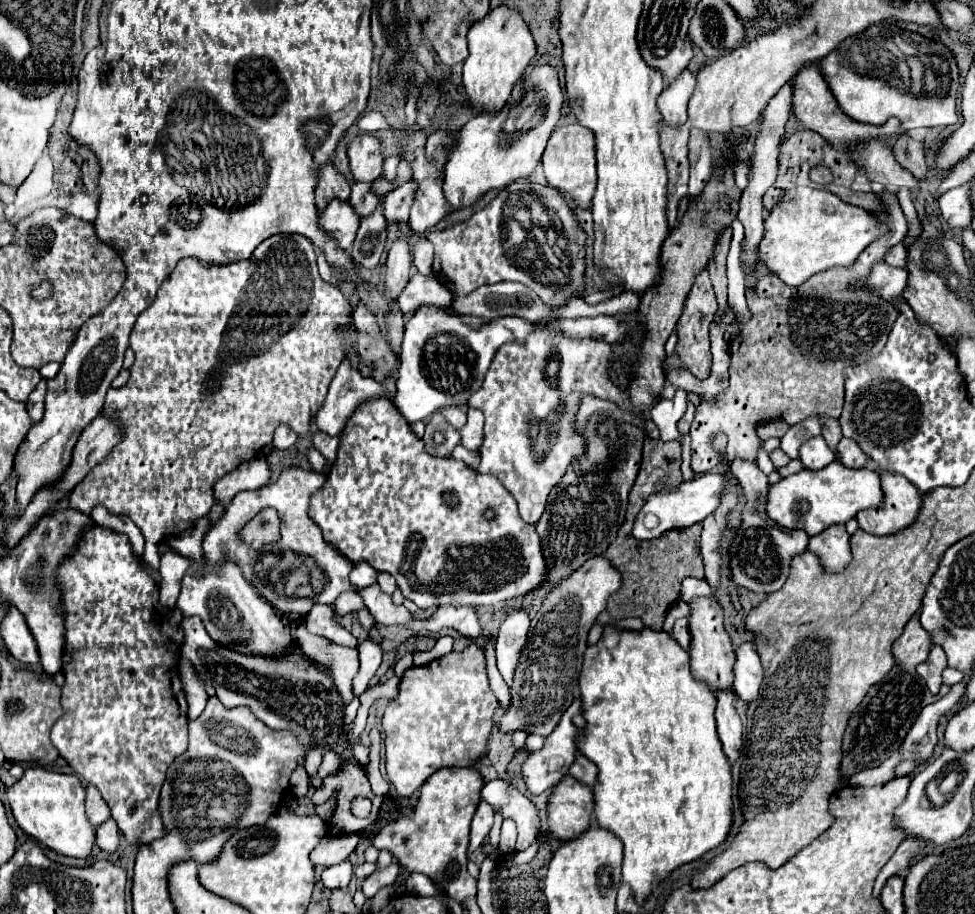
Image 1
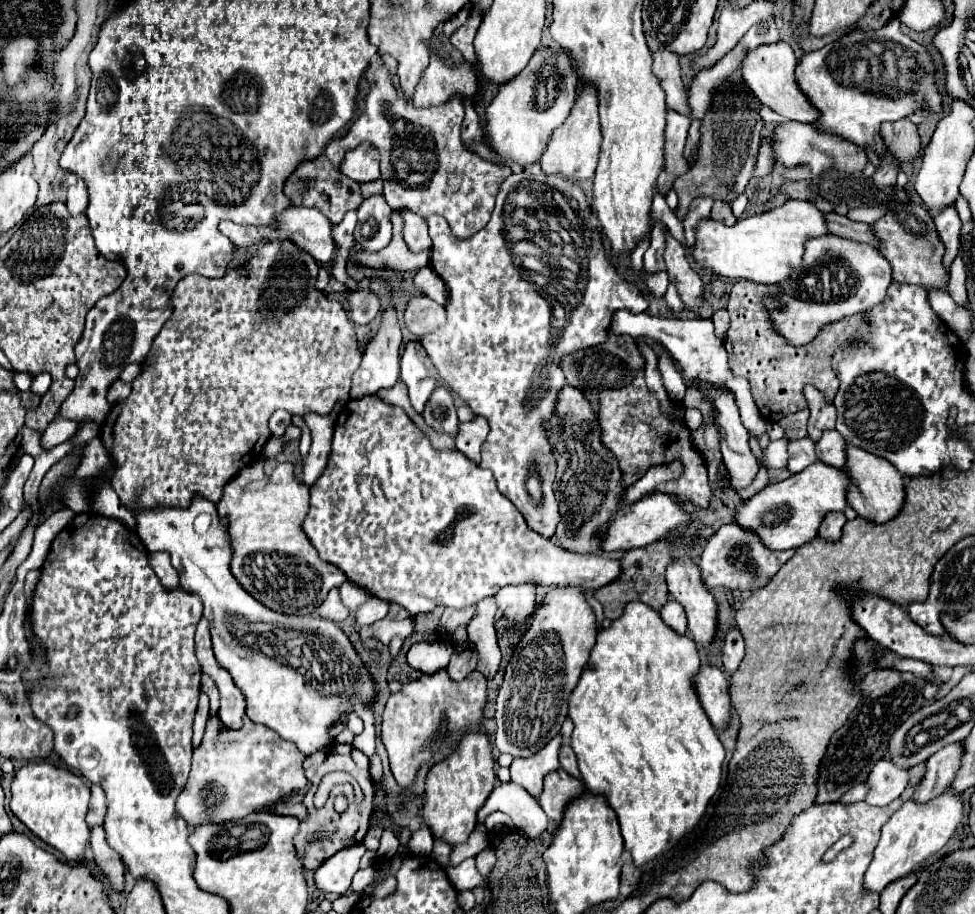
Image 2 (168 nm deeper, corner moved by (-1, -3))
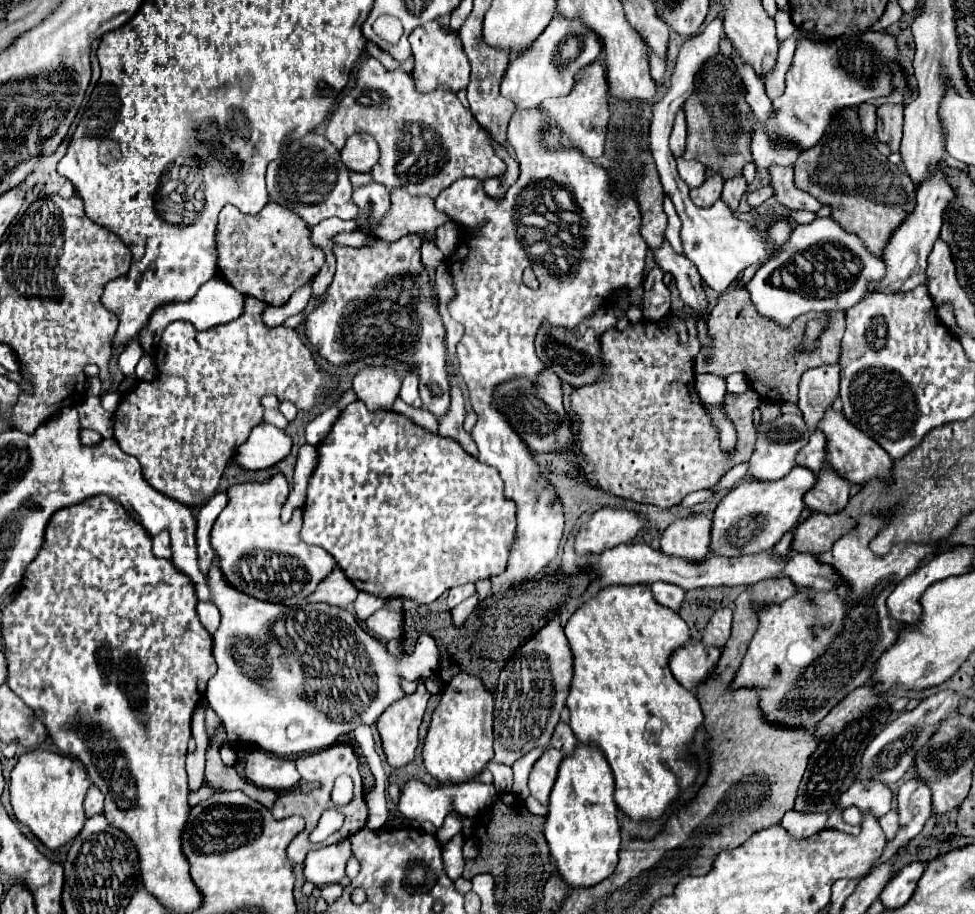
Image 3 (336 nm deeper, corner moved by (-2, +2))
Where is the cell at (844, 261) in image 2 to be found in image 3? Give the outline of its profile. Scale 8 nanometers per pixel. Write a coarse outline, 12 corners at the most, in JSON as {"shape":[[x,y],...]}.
{"shape":[[833,218],[793,230],[747,290],[787,328],[849,310],[885,262]]}

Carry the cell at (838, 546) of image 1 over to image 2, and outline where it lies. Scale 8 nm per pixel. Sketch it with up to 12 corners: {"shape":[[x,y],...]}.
{"shape":[[842,511],[828,513],[818,529],[826,541],[842,537],[846,517]]}

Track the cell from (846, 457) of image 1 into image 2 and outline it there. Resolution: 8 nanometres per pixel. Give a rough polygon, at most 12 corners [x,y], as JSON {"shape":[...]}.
{"shape":[[832,429],[816,441],[816,457],[846,465],[844,437]]}

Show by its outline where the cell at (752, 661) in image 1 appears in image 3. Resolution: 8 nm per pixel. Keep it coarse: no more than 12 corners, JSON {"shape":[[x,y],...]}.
{"shape":[[733,610],[709,620],[703,642],[723,650],[733,628]]}

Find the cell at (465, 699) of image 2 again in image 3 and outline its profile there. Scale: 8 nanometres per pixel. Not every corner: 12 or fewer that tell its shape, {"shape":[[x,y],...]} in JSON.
{"shape":[[423,680],[379,720],[391,768],[415,758],[417,730],[429,704]]}

